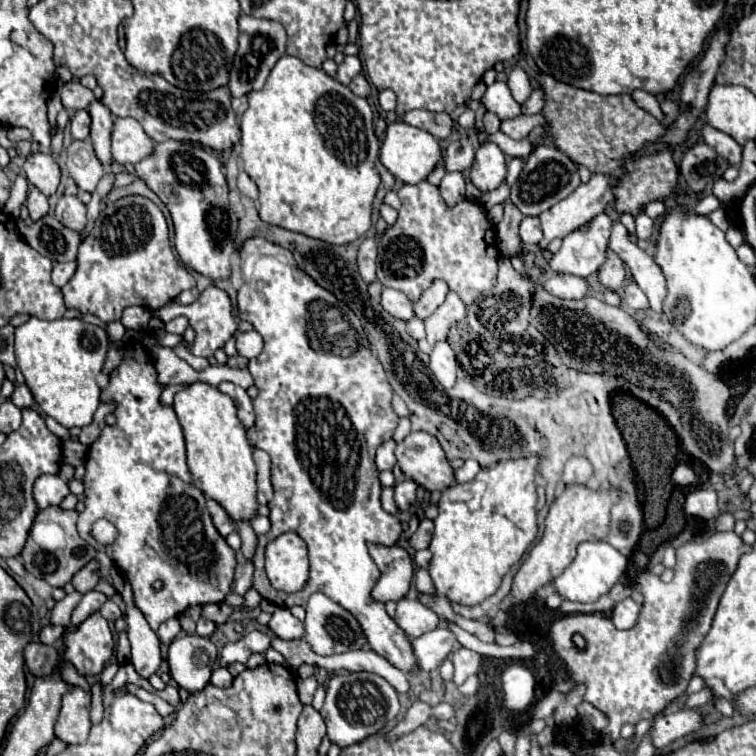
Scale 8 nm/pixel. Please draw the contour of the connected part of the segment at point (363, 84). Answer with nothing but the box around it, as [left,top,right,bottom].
[348,74,370,96]

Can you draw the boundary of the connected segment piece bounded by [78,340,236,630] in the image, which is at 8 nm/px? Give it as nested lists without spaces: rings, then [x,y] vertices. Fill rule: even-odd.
[[[128,340],[124,344],[124,358],[118,366],[116,374],[110,376],[108,388],[102,392],[102,400],[116,400],[116,424],[106,426],[100,438],[88,450],[86,462],[86,510],[78,518],[80,536],[94,546],[96,550],[104,550],[114,558],[118,568],[126,574],[132,584],[136,606],[144,612],[152,630],[174,616],[180,616],[186,608],[206,606],[206,604],[222,604],[230,594],[230,586],[234,582],[236,572],[236,552],[230,550],[226,540],[218,534],[210,512],[206,510],[204,494],[194,486],[190,470],[186,466],[184,452],[184,436],[180,422],[172,410],[172,406],[160,404],[162,386],[156,384],[156,370],[150,360],[150,354],[138,340]],[[100,518],[112,522],[118,530],[118,536],[112,544],[100,544],[92,536],[92,524]],[[154,582],[162,582],[162,588],[156,590]]]

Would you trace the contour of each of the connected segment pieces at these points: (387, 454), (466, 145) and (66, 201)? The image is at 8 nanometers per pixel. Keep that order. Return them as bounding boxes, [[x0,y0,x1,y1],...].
[[376,440,396,470],[444,136,480,172],[56,196,86,232]]

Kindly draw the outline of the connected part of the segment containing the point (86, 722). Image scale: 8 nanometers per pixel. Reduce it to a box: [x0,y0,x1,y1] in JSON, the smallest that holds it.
[56,688,90,744]

